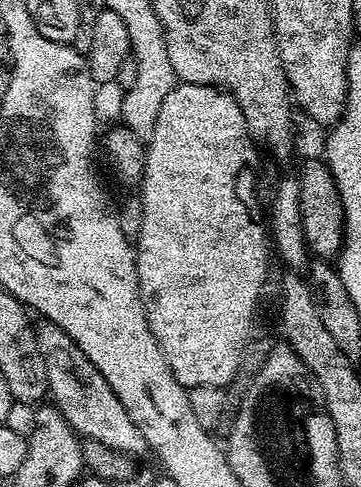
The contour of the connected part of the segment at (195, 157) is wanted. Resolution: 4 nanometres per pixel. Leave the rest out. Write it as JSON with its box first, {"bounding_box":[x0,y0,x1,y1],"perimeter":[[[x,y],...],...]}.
{"bounding_box":[136,82,268,389],"perimeter":[[[179,82],[164,97],[164,105],[160,105],[160,117],[156,117],[154,131],[149,137],[146,147],[146,168],[140,184],[140,198],[143,205],[142,224],[136,240],[136,262],[138,265],[138,288],[142,294],[142,304],[148,317],[148,325],[160,345],[160,353],[164,353],[164,361],[172,369],[176,381],[189,389],[196,385],[216,385],[226,387],[239,374],[241,350],[244,349],[245,338],[254,321],[260,285],[263,285],[267,274],[266,247],[268,251],[268,227],[264,222],[264,211],[258,208],[258,191],[254,188],[254,166],[258,163],[256,144],[251,139],[244,113],[240,113],[240,105],[236,105],[234,96],[221,87],[196,85]]]}

